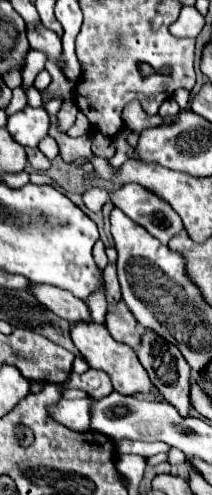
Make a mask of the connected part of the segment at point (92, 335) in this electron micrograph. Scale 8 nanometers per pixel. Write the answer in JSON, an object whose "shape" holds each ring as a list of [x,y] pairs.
{"shape":[[[94,321],[90,323],[78,323],[78,325],[72,325],[72,341],[74,345],[78,347],[78,351],[84,355],[84,359],[88,361],[90,367],[94,369],[100,369],[104,371],[114,389],[124,393],[124,395],[136,395],[136,393],[152,393],[154,391],[154,385],[146,373],[146,369],[142,367],[142,363],[138,361],[136,353],[132,347],[124,345],[124,343],[118,343],[104,325],[98,325]]]}

